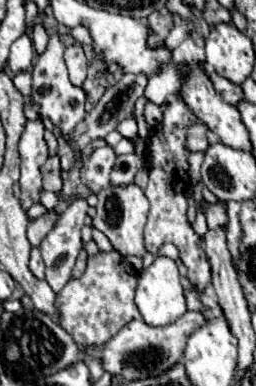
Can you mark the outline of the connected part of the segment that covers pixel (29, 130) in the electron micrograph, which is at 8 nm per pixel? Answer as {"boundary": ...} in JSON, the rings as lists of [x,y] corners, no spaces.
{"boundary":[[[43,119],[27,121],[19,141],[19,159],[21,159],[19,185],[21,185],[21,199],[25,207],[31,207],[33,203],[37,203],[37,197],[41,193],[41,183],[43,183],[41,163],[45,163],[47,151],[49,151],[43,133],[45,133]]]}

